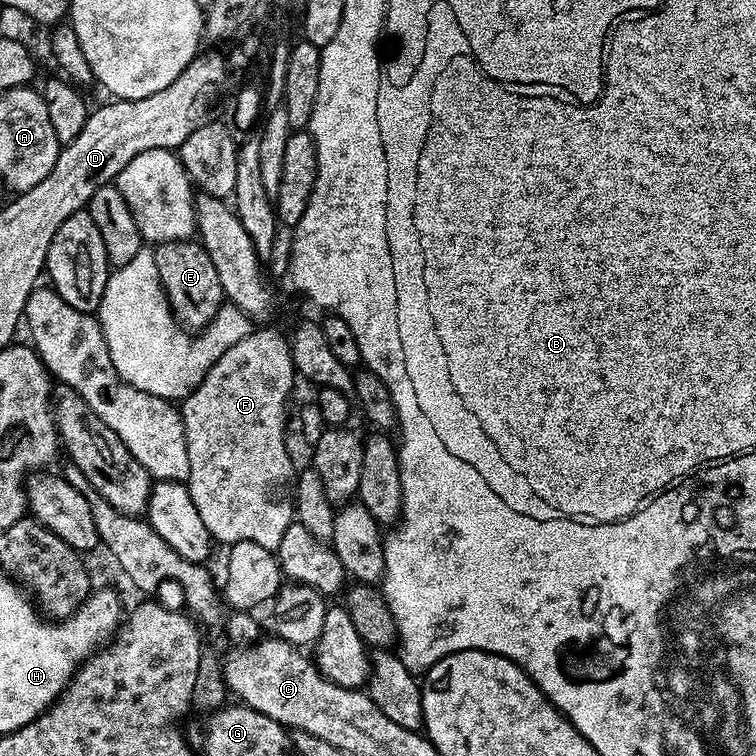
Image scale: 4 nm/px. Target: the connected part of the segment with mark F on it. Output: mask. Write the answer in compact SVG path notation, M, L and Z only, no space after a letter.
M257 327L248 337L230 346L182 402L180 411L190 461L187 486L203 525L217 543L252 541L274 552L294 522L293 503L289 499L279 500L275 492L276 488L289 485L296 474L284 440L284 405L292 392L292 376L292 353L285 335L283 338L272 328Z

